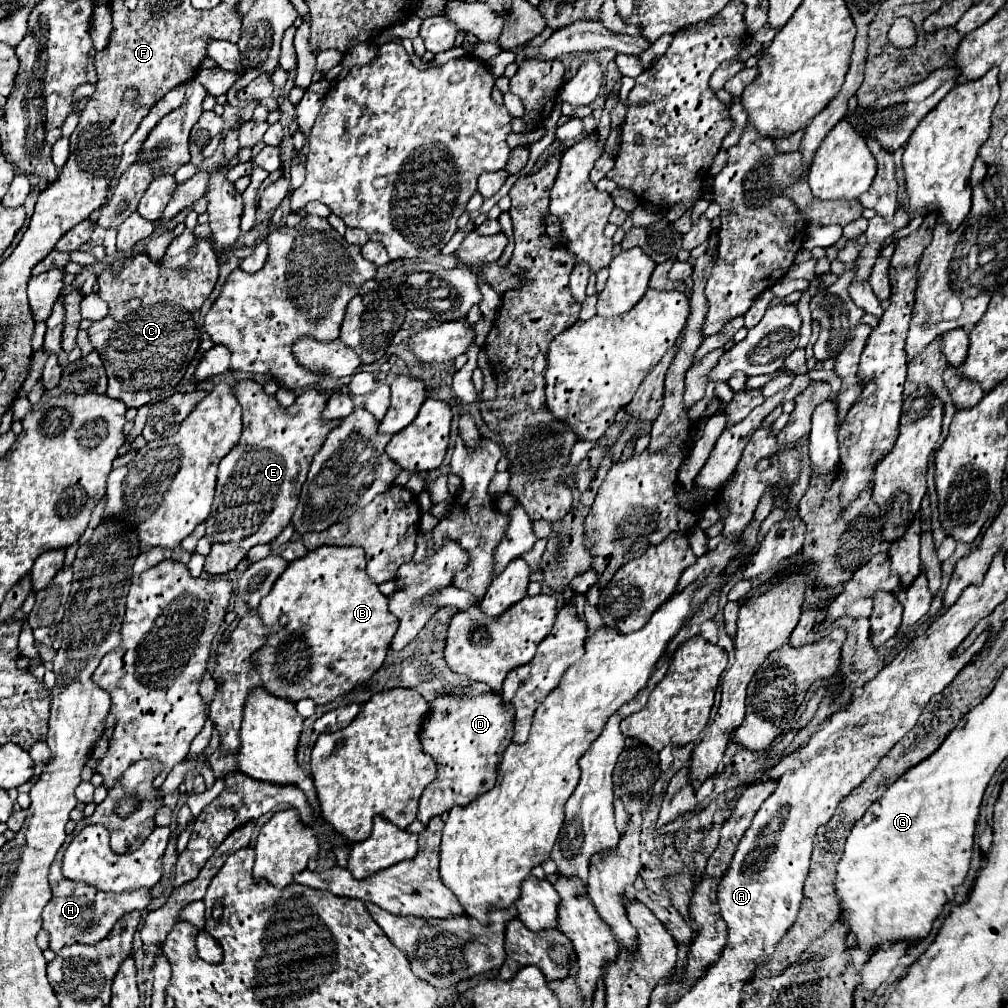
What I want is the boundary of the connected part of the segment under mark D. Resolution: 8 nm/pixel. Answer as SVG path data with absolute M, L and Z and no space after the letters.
M437 694L431 702L431 712L421 724L419 740L423 744L423 750L433 756L437 764L437 778L425 788L421 800L419 800L419 812L417 820L427 824L433 816L441 816L443 812L449 812L451 806L467 806L475 796L485 794L493 788L497 780L497 764L503 756L503 750L513 738L513 704L503 704L503 698L499 694Z

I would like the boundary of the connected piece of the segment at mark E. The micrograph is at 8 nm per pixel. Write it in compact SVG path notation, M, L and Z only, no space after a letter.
M253 380L237 382L233 386L233 392L243 408L243 430L241 430L241 440L219 462L213 510L211 510L209 518L205 520L207 536L223 536L223 542L211 544L211 552L205 558L205 572L209 572L209 574L227 574L229 570L233 570L239 564L239 560L245 558L249 548L253 548L255 544L273 542L281 534L281 530L291 522L291 516L297 508L299 492L307 478L315 452L319 452L329 430L337 424L337 420L331 420L331 422L319 420L319 416L323 412L323 404L327 402L327 394L323 390L307 390L303 394L299 394L297 400L289 408L279 406L277 398L265 394L261 384L257 384Z

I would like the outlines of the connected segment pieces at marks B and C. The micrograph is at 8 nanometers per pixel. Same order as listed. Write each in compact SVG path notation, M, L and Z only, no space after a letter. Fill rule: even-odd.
M319 546L307 556L291 562L275 580L271 592L261 600L257 612L269 634L251 660L263 680L263 688L273 696L291 702L311 698L315 704L327 704L369 680L383 664L387 644L399 626L399 620L387 610L387 598L367 576L365 552L359 546ZM281 616L287 616L285 626L279 624Z
M189 228L169 244L161 262L151 262L145 252L139 252L127 258L117 274L111 268L99 274L99 296L109 304L109 314L93 322L87 332L107 370L109 398L123 400L129 408L141 408L181 382L199 348L199 308L217 278L213 242L197 238ZM191 248L195 248L195 258L187 256Z

